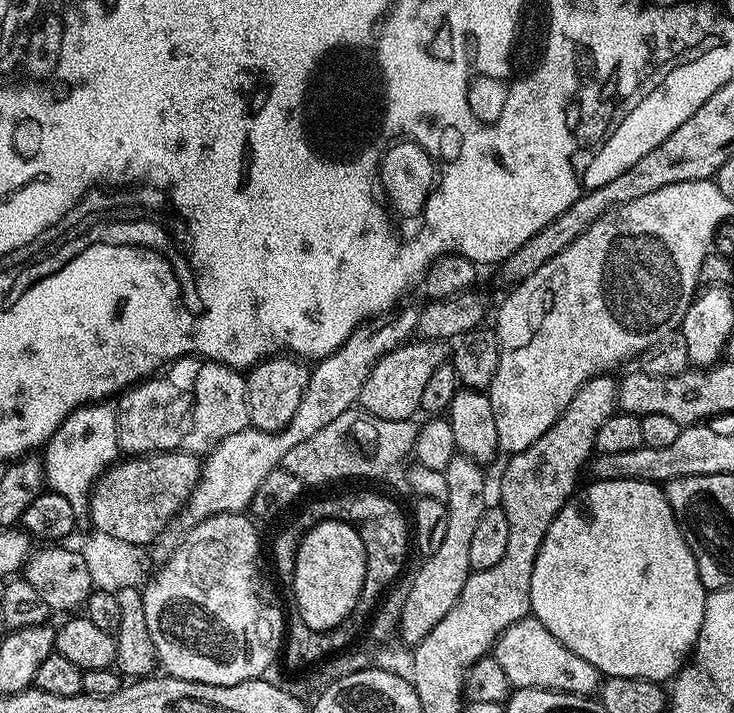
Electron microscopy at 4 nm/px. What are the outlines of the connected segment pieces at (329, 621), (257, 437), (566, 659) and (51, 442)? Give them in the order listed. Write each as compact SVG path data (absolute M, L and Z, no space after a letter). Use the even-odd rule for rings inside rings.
M324 520L314 525L304 536L300 537L296 546L296 565L290 577L292 596L296 599L295 611L299 612L302 622L310 626L310 630L330 630L338 626L351 614L358 598L364 591L366 578L366 550L362 538L355 527L345 520Z
M404 308L397 316L391 316L361 324L329 356L319 357L315 361L316 368L314 364L309 371L308 385L298 402L298 410L294 410L288 423L279 432L263 432L261 428L249 426L222 438L210 449L200 465L198 482L180 509L178 519L171 520L151 545L151 559L153 556L156 562L168 560L181 542L182 529L190 529L198 522L222 512L243 513L252 503L254 490L258 490L258 485L264 481L266 474L270 474L270 470L283 462L286 454L290 454L290 449L298 446L298 442L306 442L306 438L322 430L326 422L332 422L338 418L338 414L349 411L359 401L360 391L372 367L385 353L405 343L413 335L411 332L417 329L420 308Z
M531 614L514 622L496 639L494 655L506 678L510 678L513 689L537 688L587 697L599 693L602 673L590 666L586 658L578 658L574 650L566 650L566 646L562 646L562 642L558 642L558 638L554 638L554 634Z
M87 402L73 409L67 418L58 426L58 430L48 439L42 459L47 485L51 491L58 492L66 497L77 516L88 513L89 498L92 487L101 473L111 467L121 455L120 431L116 425L116 408L108 402Z

